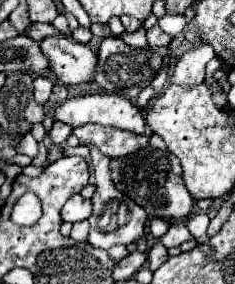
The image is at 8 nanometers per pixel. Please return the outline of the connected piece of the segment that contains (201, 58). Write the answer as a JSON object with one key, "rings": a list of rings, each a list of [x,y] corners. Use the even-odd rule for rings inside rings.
{"rings":[[[200,43],[198,47],[186,51],[174,65],[174,73],[172,73],[172,83],[178,83],[178,85],[186,85],[186,87],[192,87],[192,85],[198,85],[204,81],[204,69],[206,69],[206,63],[216,57],[212,45],[204,45]]]}

